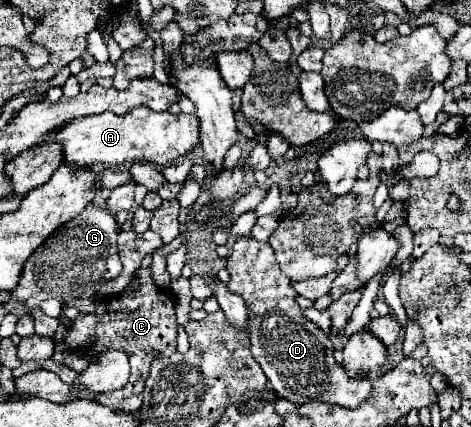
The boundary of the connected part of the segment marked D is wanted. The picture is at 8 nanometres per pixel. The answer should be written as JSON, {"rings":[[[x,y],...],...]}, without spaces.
{"rings":[[[250,236],[240,238],[226,264],[230,270],[228,290],[242,296],[250,308],[252,356],[262,366],[276,394],[294,404],[318,400],[356,410],[370,396],[372,384],[366,374],[350,378],[334,360],[330,338],[302,316],[302,308],[294,302],[298,292],[290,286],[290,278],[282,274],[272,246]]]}

